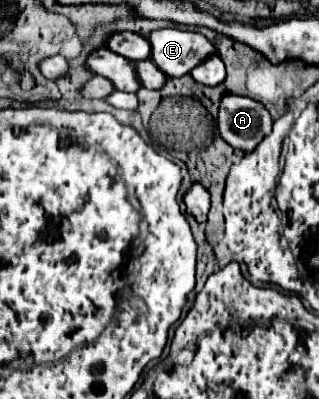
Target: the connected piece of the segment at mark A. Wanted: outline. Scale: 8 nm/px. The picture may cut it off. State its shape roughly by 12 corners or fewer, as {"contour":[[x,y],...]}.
{"contour":[[234,94],[220,100],[218,134],[250,152],[272,118],[260,102]]}

